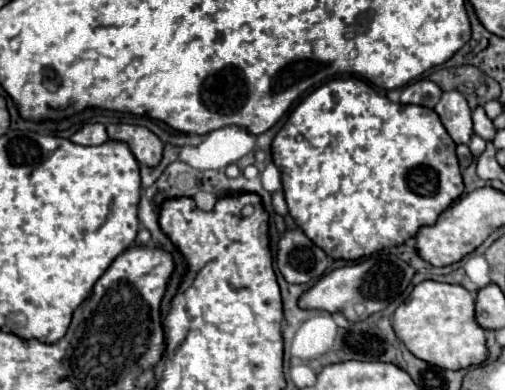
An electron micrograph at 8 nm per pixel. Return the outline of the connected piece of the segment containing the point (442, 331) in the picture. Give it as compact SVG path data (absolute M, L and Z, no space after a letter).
M432 280L420 282L414 286L408 300L396 308L392 326L396 336L416 358L422 358L434 366L464 370L478 366L488 358L486 330L476 322L474 296L462 286L440 284Z

